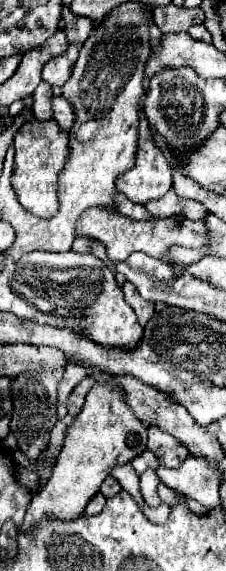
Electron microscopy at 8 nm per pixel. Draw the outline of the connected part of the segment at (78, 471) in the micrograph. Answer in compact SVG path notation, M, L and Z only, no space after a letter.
M114 380L98 382L86 396L84 408L68 426L62 450L58 454L58 462L48 484L42 492L34 494L26 516L20 524L20 534L36 528L44 518L54 520L76 520L84 514L86 504L98 494L106 476L110 476L112 468L118 464L130 462L142 450L146 450L146 432L148 428L132 414L130 406L124 402L124 392L116 386Z

